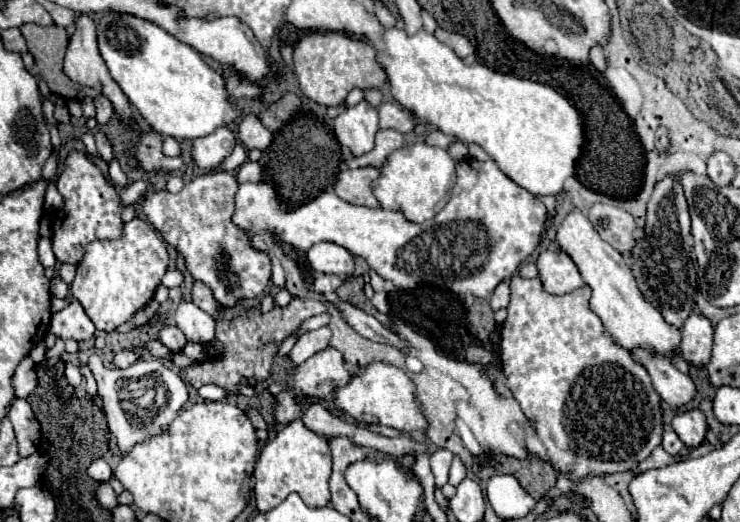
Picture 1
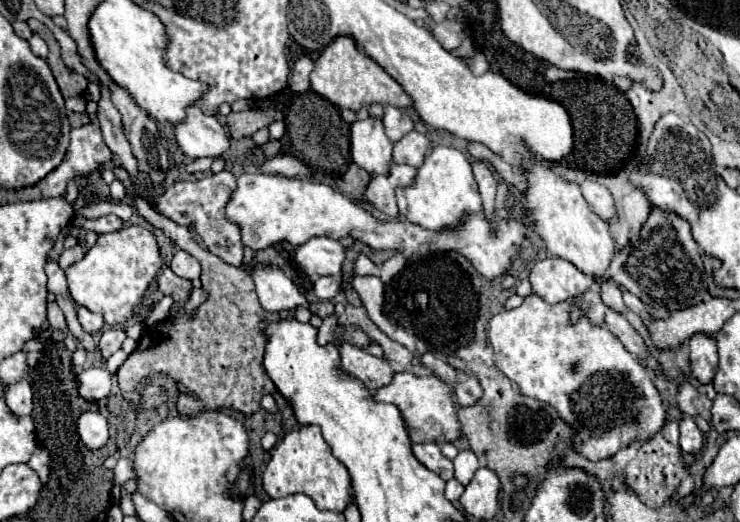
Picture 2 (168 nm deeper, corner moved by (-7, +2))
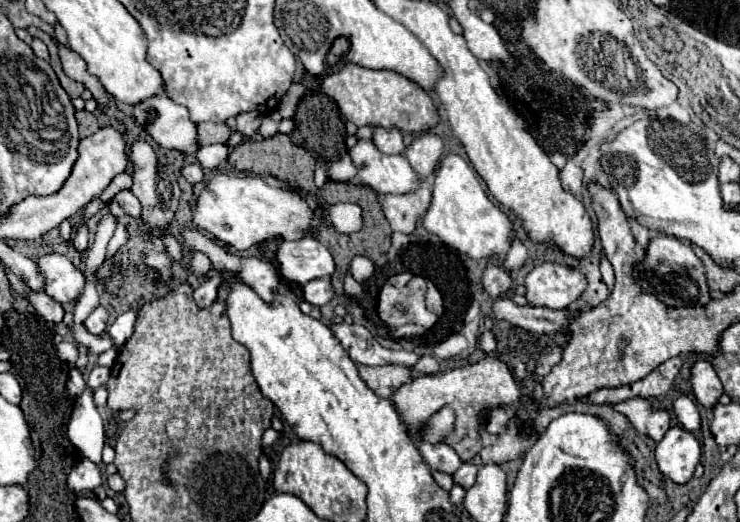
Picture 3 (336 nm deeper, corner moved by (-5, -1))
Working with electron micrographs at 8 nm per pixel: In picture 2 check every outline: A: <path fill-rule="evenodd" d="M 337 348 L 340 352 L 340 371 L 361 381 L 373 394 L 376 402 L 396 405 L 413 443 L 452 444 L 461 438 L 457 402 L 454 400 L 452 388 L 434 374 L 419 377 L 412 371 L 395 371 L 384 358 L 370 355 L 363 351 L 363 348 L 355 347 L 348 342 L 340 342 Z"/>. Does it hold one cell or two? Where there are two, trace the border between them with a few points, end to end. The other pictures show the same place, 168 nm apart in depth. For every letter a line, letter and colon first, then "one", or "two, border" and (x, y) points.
A: two, border (396, 371), (391, 376), (389, 383), (383, 384), (373, 394)

